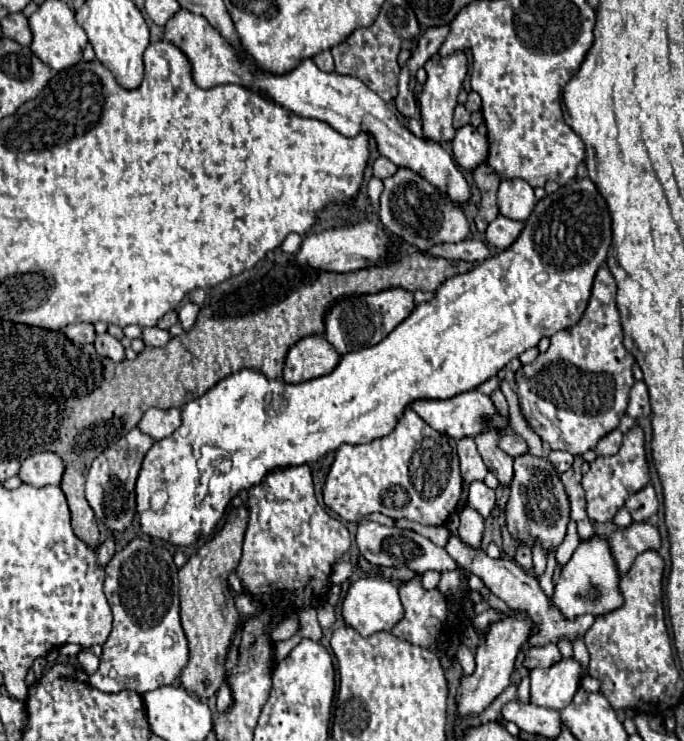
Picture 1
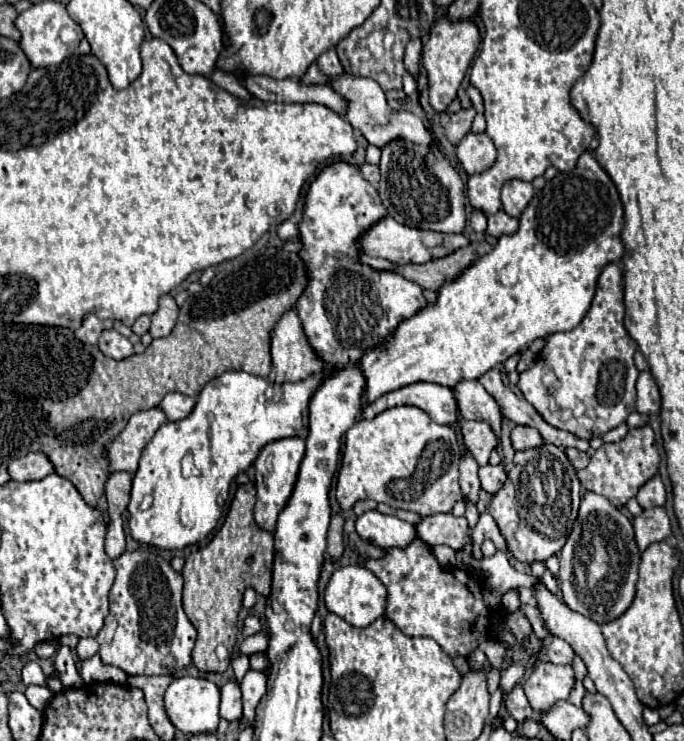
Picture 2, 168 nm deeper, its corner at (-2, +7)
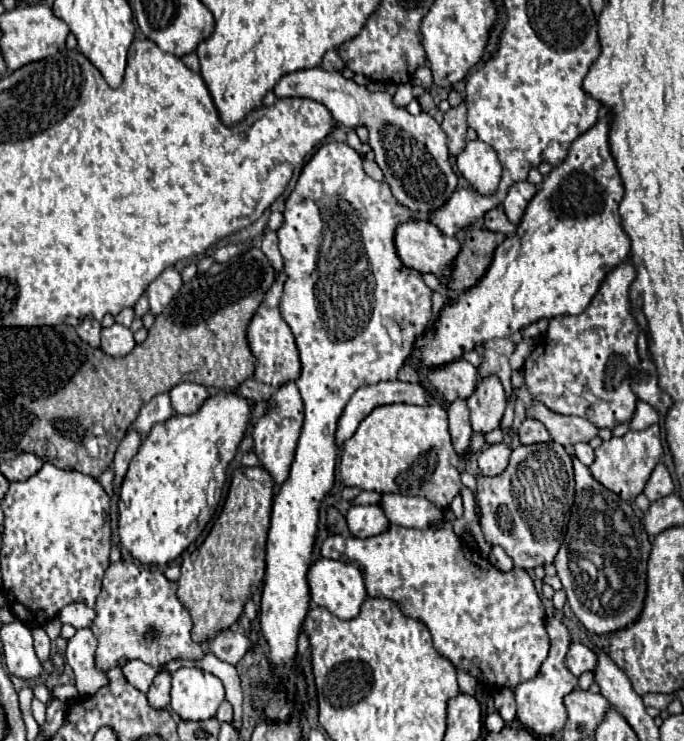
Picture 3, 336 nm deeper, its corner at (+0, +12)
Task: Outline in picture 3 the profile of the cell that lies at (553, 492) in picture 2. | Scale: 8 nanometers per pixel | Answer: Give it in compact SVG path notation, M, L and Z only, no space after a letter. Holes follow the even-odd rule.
M543 442L543 444L531 444L531 446L517 446L511 452L509 466L503 474L487 478L477 478L477 502L481 506L481 530L485 534L485 540L491 544L499 544L505 548L505 552L511 556L513 564L525 570L531 570L535 566L545 566L553 562L561 540L561 528L569 522L571 506L575 496L575 478L573 478L573 460L565 452L565 448L557 442Z

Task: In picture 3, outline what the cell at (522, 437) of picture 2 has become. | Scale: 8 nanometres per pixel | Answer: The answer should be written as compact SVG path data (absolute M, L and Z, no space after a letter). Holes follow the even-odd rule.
M533 418L523 420L517 436L519 436L521 444L537 444L537 442L549 442L551 440L547 428L539 420L533 420Z

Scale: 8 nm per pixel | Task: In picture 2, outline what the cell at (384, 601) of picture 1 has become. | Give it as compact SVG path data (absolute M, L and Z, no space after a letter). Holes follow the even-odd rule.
M349 565L349 567L339 567L331 577L325 587L325 607L339 615L343 621L347 621L353 627L367 627L371 625L377 617L383 615L385 611L385 587L369 569L361 565Z

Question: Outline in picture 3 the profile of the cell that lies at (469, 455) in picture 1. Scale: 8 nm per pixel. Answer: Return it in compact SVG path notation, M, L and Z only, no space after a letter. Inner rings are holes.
M495 376L479 380L477 390L467 400L467 406L469 406L473 432L479 432L485 436L491 430L499 428L501 418L507 408L507 400L505 400L501 382Z

